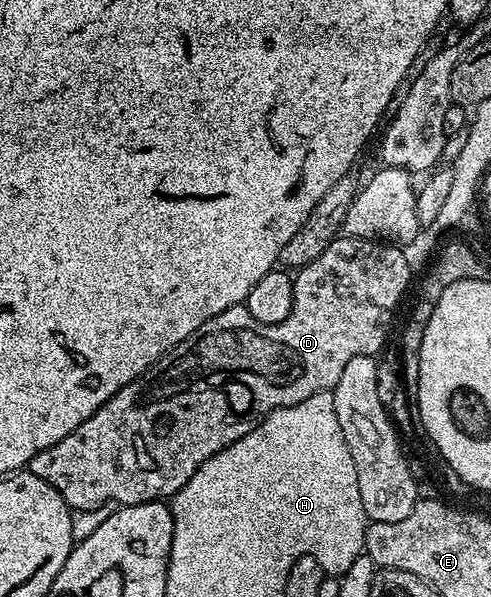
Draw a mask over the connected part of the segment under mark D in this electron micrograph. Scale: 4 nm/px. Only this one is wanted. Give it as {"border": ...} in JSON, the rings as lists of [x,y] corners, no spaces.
{"border":[[[347,235],[336,237],[334,243],[330,243],[330,247],[326,247],[326,251],[322,251],[322,255],[318,255],[318,259],[314,259],[314,263],[304,266],[293,276],[294,307],[290,316],[282,319],[282,323],[274,323],[273,325],[258,323],[258,319],[254,319],[254,315],[250,315],[248,306],[244,303],[214,315],[214,319],[202,323],[202,327],[198,327],[198,331],[194,331],[194,335],[182,339],[182,343],[178,343],[178,347],[170,350],[161,361],[154,363],[138,379],[134,379],[134,383],[126,383],[126,387],[122,387],[122,391],[118,391],[109,401],[102,403],[102,407],[98,407],[98,411],[94,411],[94,415],[90,415],[90,419],[83,421],[77,429],[70,431],[70,435],[66,435],[66,439],[58,439],[58,443],[54,443],[54,447],[46,447],[42,451],[38,451],[38,455],[34,455],[34,459],[28,461],[27,472],[38,475],[38,479],[46,479],[46,483],[50,483],[50,487],[54,487],[58,491],[58,495],[62,495],[62,499],[66,499],[68,508],[73,511],[96,509],[108,501],[114,501],[117,506],[122,506],[171,499],[188,482],[190,475],[194,475],[194,471],[198,471],[198,467],[202,467],[202,463],[206,463],[206,459],[218,455],[218,451],[230,447],[230,443],[242,439],[242,435],[250,435],[250,431],[254,431],[254,427],[258,427],[265,417],[269,417],[271,413],[282,407],[302,403],[302,399],[310,399],[310,395],[326,393],[335,389],[338,379],[342,379],[342,371],[346,368],[346,363],[350,363],[350,359],[376,357],[379,354],[379,349],[388,341],[388,332],[392,329],[392,316],[396,313],[396,304],[403,299],[404,292],[408,289],[408,280],[412,277],[412,269],[408,266],[408,257],[404,253],[407,252],[401,246],[390,245],[383,241],[367,241],[361,237]]]}

